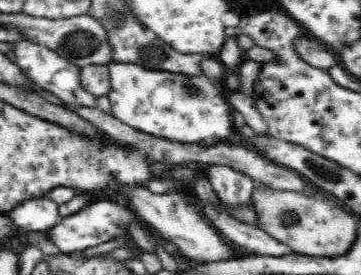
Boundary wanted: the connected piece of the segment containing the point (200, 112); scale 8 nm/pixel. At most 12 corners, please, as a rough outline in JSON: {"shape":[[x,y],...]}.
{"shape":[[107,65],[111,112],[211,146],[235,130],[223,81]]}

